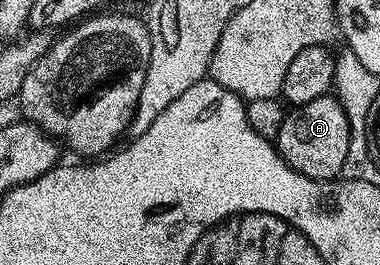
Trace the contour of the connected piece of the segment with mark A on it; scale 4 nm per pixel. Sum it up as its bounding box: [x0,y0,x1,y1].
[275,94,351,180]

